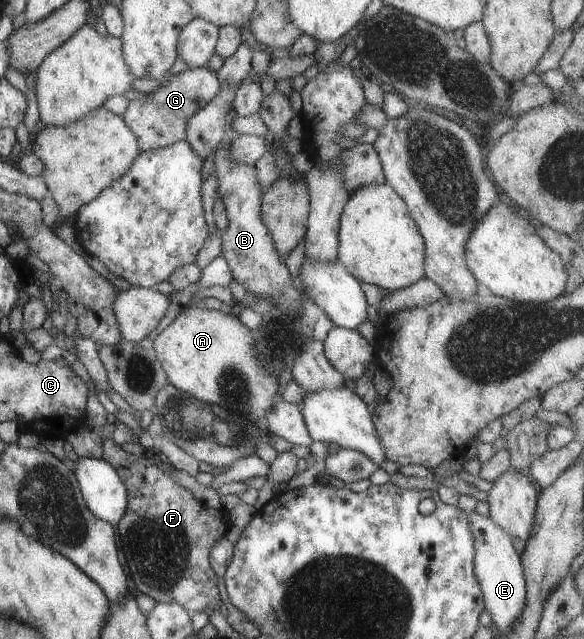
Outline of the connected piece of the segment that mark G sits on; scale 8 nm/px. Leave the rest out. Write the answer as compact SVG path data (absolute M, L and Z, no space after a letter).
M209 66L187 69L178 74L167 73L167 77L160 82L157 89L141 93L137 95L137 99L129 100L129 107L121 116L125 125L137 137L139 155L185 140L189 117L193 117L209 101L213 101L221 91L221 80Z

